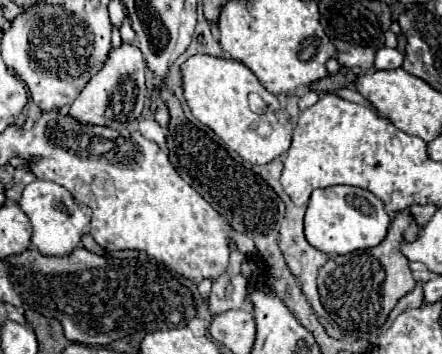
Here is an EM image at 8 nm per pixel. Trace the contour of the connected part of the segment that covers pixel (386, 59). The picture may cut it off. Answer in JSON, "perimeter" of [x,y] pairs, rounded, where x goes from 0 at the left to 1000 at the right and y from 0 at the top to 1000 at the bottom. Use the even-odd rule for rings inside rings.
{"perimeter":[[[864,133],[851,144],[851,172],[846,189],[851,195],[900,195],[910,184],[910,150],[900,138],[882,138],[882,133]]]}

